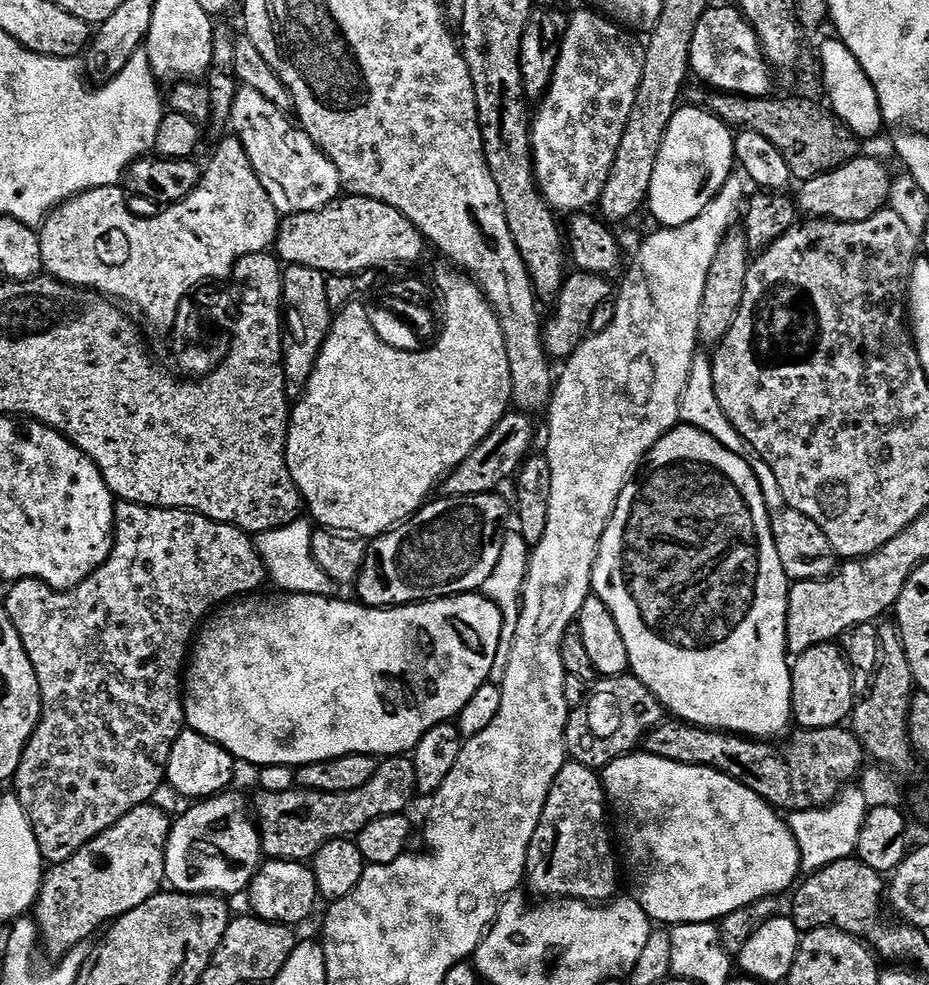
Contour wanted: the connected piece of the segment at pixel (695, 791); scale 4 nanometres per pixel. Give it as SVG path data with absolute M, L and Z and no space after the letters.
M629 754L611 760L602 769L602 779L610 801L614 836L622 853L623 871L624 868L628 871L628 880L636 891L634 898L649 920L668 924L664 926L719 922L734 910L779 897L779 892L787 893L797 883L802 872L800 851L787 819L734 778L713 768Z

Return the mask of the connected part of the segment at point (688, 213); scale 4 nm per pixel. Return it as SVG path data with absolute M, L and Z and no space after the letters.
M700 106L677 107L674 118L670 118L670 126L666 130L666 138L662 142L662 150L658 154L658 162L654 166L654 178L650 182L647 207L652 208L652 216L657 225L666 228L681 228L682 225L696 220L706 206L724 189L724 183L734 172L736 146L733 129L713 116L711 111Z

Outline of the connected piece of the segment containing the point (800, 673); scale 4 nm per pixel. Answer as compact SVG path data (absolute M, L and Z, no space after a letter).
M835 643L819 644L795 657L792 669L792 715L801 729L835 728L852 715L854 677L843 647Z

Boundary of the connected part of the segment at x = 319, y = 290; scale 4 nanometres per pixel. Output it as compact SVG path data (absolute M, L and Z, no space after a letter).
M297 264L285 267L284 273L284 299L283 311L286 313L286 335L284 338L284 385L288 391L289 401L295 402L303 396L306 386L310 382L310 374L314 374L314 366L318 362L318 356L322 350L328 331L332 328L334 309L328 305L326 298L325 273L314 270L310 266L298 266Z

